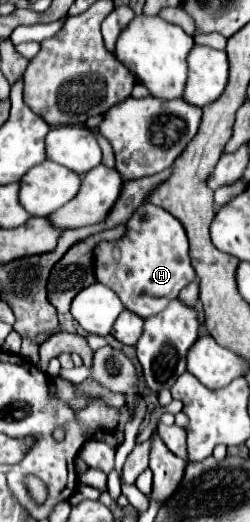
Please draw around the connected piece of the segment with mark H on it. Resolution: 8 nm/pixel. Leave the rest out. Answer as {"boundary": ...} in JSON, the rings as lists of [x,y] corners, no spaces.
{"boundary":[[[142,203],[124,223],[126,233],[118,241],[100,241],[92,249],[94,275],[98,283],[110,287],[124,307],[140,317],[160,313],[168,301],[196,279],[188,257],[188,237],[182,223],[166,209]]]}

